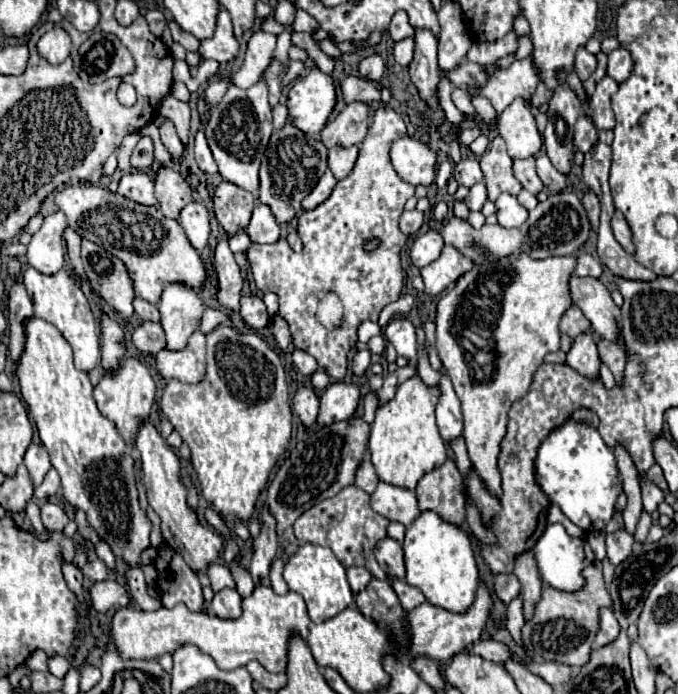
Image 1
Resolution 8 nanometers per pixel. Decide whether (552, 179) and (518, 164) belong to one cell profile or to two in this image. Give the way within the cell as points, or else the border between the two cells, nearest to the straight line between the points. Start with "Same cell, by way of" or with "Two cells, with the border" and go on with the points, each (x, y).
Two cells, with the border (536, 156), (536, 172), (537, 175), (539, 175), (539, 177), (541, 178), (544, 188)

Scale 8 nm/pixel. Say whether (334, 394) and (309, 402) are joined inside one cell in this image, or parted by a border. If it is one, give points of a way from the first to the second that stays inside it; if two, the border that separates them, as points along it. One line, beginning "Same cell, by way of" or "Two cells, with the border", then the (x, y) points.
Two cells, with the border (315, 425), (320, 407), (319, 393)

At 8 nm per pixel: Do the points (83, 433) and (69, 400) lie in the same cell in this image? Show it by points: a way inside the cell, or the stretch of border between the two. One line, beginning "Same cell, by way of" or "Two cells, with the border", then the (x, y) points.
Same cell, by way of (80, 414)

